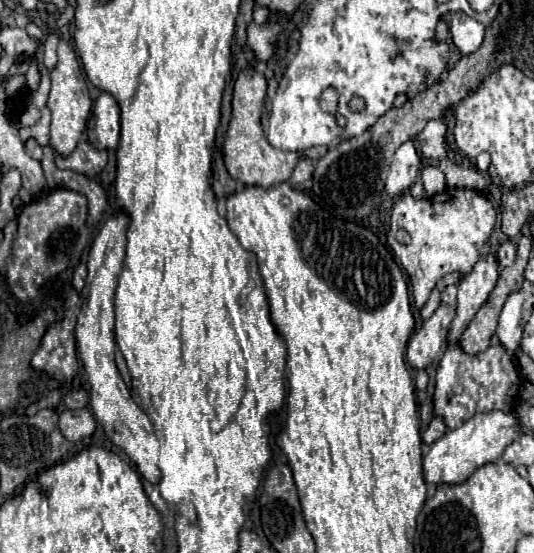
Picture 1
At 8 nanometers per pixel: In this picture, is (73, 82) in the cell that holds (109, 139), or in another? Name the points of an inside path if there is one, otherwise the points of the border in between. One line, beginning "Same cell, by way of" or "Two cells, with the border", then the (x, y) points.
Two cells, with the border (85, 137), (87, 121), (89, 120), (91, 111), (93, 110), (93, 105)

